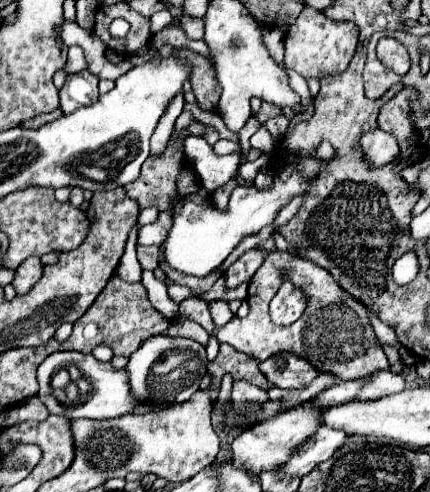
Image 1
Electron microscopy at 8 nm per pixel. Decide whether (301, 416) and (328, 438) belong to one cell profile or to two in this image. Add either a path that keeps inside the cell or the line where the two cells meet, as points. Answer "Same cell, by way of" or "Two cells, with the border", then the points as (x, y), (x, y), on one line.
Two cells, with the border (277, 470), (292, 458), (296, 449), (299, 449), (299, 446), (304, 444), (308, 437), (313, 436), (317, 432), (320, 425)

